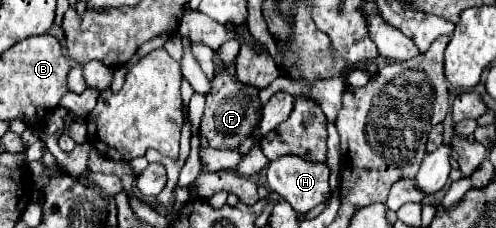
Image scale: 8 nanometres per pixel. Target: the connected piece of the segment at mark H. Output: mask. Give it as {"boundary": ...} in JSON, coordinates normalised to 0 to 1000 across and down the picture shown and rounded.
{"boundary":[[[567,684],[563,702],[542,711],[538,728],[538,807],[550,842],[563,842],[575,860],[575,877],[599,921],[599,930],[623,930],[647,886],[659,886],[667,860],[663,825],[663,737],[659,719],[627,711],[607,684]]]}

